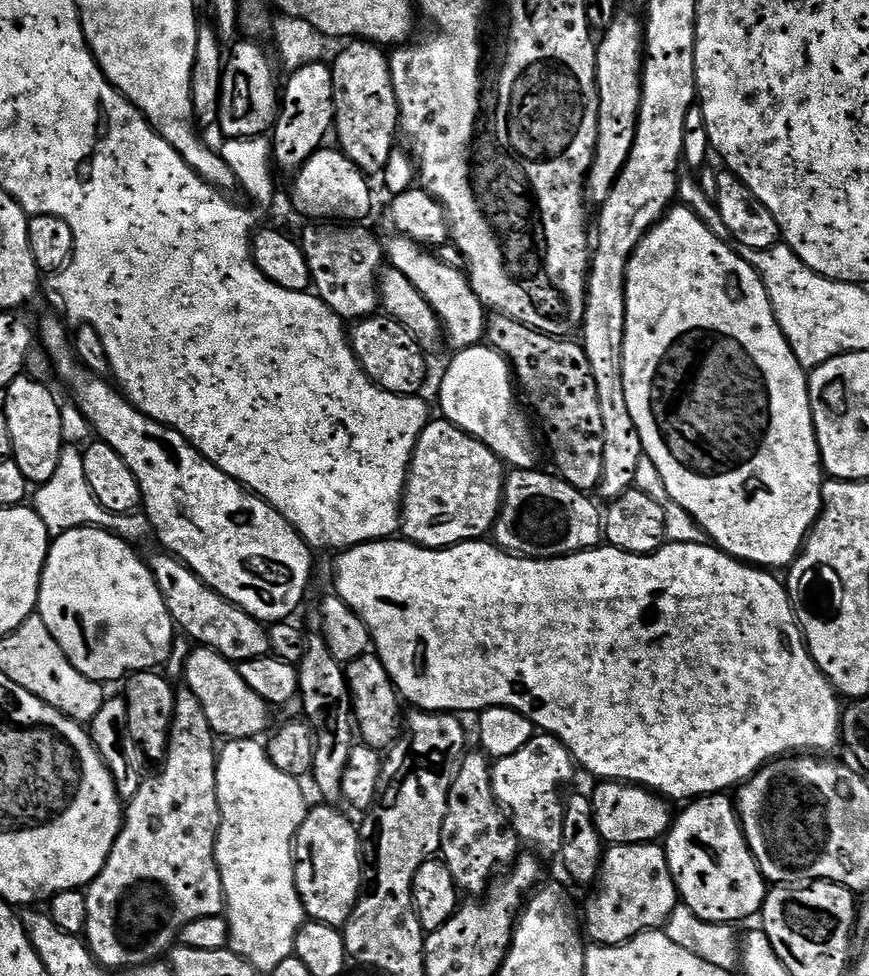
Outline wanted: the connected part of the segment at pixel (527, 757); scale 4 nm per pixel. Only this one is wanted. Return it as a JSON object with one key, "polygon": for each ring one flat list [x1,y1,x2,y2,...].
{"polygon":[[534,734,522,750,506,754,492,765,494,798,500,803,508,823,517,834,524,832,553,832,563,830,566,797,560,791,575,778,578,765,568,747,556,736]]}

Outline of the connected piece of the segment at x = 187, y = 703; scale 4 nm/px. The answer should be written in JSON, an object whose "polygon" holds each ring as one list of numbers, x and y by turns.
{"polygon":[[186,686,176,692,174,714,172,715,172,729,168,735,168,752,157,776,149,775,138,786,138,794,127,801,124,810,124,825,120,827,118,838,106,858,106,866,102,866,102,874,94,878,94,882,86,889,86,914,89,918,100,916,100,924,108,928,108,944,112,948,164,948,168,950,177,943,178,933,194,918,210,918,221,915,225,911,224,887,220,871,216,865,216,835,220,829,220,807,218,806,218,790,216,789,216,758,218,755,218,740,214,735,210,722,206,718,206,710,202,710,202,702,198,702,196,695]]}

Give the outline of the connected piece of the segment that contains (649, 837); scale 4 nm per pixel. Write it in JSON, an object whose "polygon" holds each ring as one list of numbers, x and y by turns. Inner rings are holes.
{"polygon":[[600,782,590,795,592,803,593,826,605,845,614,844,654,844,667,837,672,827,674,812,671,812,669,801,665,797,657,796,655,792,641,788,639,784,623,782]]}

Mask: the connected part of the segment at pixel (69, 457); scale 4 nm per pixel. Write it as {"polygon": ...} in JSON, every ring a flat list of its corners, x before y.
{"polygon":[[66,450,58,458,58,470,54,470,54,478,42,486,44,492,44,508,42,515,46,522,46,530,49,537,61,536,66,530,91,526,94,528,105,528,108,532,113,532,115,536,121,536,123,540,137,542,150,536,149,520,143,511,127,512,118,514,117,512,107,512,92,497,90,486,86,482,83,463,78,462,78,456,72,450]]}

